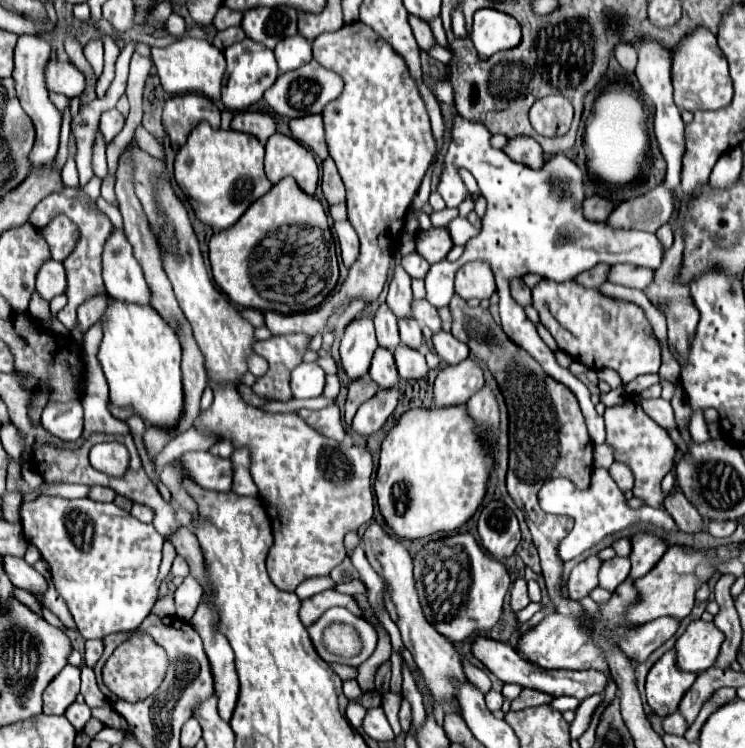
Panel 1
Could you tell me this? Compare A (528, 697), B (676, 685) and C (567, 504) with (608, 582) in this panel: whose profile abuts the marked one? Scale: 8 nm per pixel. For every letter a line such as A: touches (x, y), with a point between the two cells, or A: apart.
A: apart
B: apart
C: apart

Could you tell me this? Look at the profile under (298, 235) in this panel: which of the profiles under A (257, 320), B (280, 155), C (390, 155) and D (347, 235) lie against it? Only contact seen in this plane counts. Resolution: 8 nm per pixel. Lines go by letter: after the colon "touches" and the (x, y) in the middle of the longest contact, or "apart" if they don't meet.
A: touches (253, 308)
B: touches (295, 184)
C: touches (297, 311)
D: touches (334, 236)

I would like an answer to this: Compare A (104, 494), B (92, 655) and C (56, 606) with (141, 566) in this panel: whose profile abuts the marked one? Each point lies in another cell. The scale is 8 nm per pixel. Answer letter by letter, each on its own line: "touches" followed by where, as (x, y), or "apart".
A: touches (99, 501)
B: touches (94, 638)
C: touches (64, 603)

